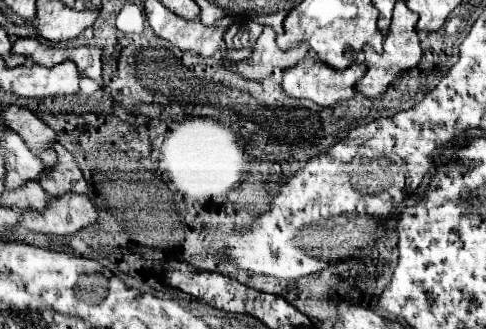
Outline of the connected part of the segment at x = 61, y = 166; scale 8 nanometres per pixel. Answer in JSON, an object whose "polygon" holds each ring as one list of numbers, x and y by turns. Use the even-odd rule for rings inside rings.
{"polygon":[[57,143,57,153,59,161,55,167,51,167,49,177,41,181,41,187,51,195,51,197,63,197,65,193,89,193,89,181,83,177,83,171,79,169,75,157,61,145]]}

